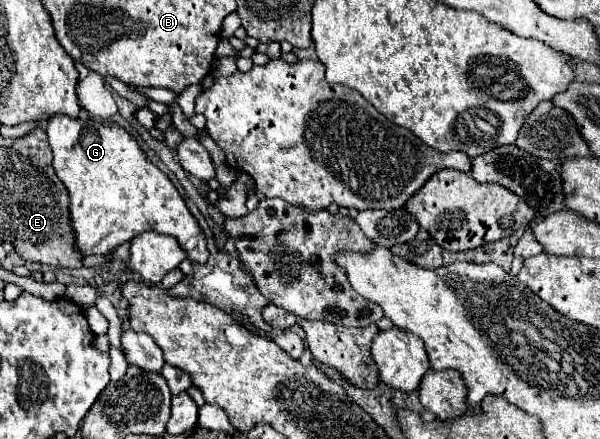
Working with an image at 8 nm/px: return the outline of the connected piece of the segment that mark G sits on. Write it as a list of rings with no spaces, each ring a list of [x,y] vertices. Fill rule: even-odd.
[[[55,115],[47,123],[47,137],[55,155],[55,173],[69,193],[75,249],[83,257],[111,253],[141,231],[157,231],[175,237],[189,261],[207,263],[209,251],[199,223],[169,177],[147,161],[137,141],[125,129]]]

